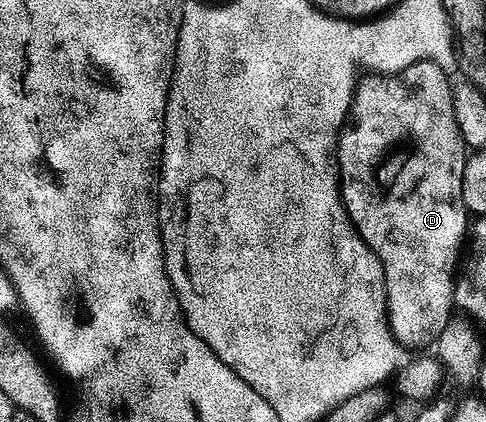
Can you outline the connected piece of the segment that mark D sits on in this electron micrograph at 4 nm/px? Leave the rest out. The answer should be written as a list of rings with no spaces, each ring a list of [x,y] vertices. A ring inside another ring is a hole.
[[[419,62],[418,64],[414,64],[410,68],[406,68],[405,70],[400,70],[396,74],[385,74],[383,72],[368,72],[363,75],[357,81],[356,91],[352,94],[352,106],[348,109],[348,117],[345,121],[344,128],[340,132],[340,137],[336,144],[336,165],[340,172],[340,197],[344,199],[344,207],[346,207],[350,212],[350,217],[353,222],[356,224],[356,229],[360,231],[360,235],[362,236],[362,240],[365,244],[368,245],[369,248],[378,256],[378,260],[382,264],[382,268],[384,269],[384,287],[386,288],[386,300],[388,301],[388,326],[392,329],[392,335],[396,337],[396,341],[400,343],[401,347],[407,348],[408,346],[412,350],[412,352],[420,352],[423,346],[431,347],[433,343],[436,341],[436,337],[440,335],[442,332],[442,328],[446,328],[446,324],[451,318],[454,316],[454,303],[452,301],[452,297],[454,296],[454,292],[456,291],[456,279],[458,277],[458,265],[456,266],[456,261],[460,258],[460,245],[465,245],[466,235],[470,230],[470,215],[468,210],[464,206],[464,201],[462,200],[462,172],[464,171],[464,160],[466,157],[466,147],[464,141],[462,140],[462,136],[458,132],[458,124],[454,120],[454,104],[452,103],[452,88],[453,83],[451,81],[448,82],[448,78],[450,78],[449,71],[443,70],[442,68],[438,68],[438,64],[434,64],[433,62]]]

